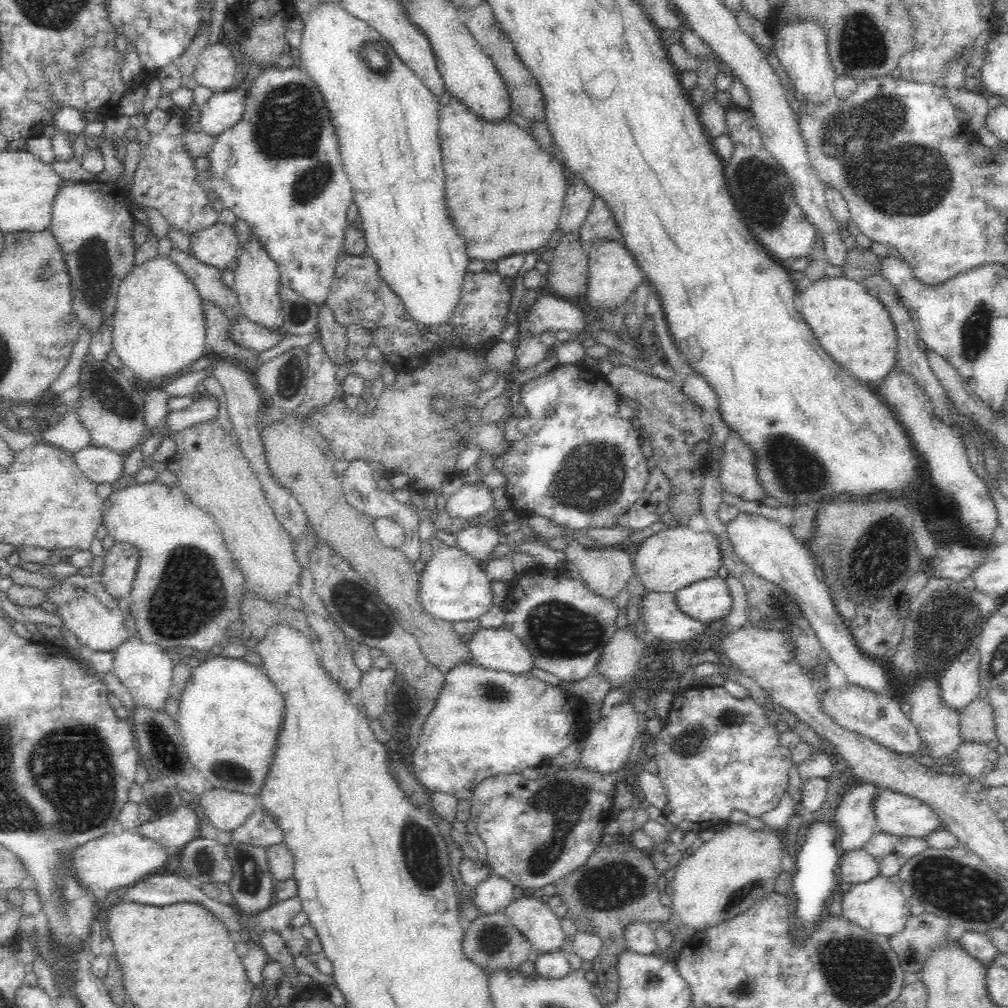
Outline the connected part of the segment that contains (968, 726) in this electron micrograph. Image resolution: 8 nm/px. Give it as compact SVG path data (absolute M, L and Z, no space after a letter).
M976 697L961 708L960 738L990 743L997 738L994 706L987 698Z

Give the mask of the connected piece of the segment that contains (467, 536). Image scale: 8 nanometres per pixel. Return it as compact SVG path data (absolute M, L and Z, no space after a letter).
M487 523L478 524L478 526L466 526L455 536L457 537L455 547L472 555L482 564L491 558L491 550L504 540L504 534Z

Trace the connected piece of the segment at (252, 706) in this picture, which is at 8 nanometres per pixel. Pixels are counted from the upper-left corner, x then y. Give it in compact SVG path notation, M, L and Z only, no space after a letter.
M216 651L213 656L203 661L196 668L193 668L192 675L179 694L178 701L178 718L177 724L180 733L185 741L186 751L188 752L192 765L204 776L211 788L217 787L230 791L235 791L257 798L262 792L266 778L271 772L276 752L278 751L279 739L283 732L284 716L286 716L286 705L284 704L284 695L276 688L276 685L268 678L262 667L245 662L242 659L233 659L230 657L216 656Z

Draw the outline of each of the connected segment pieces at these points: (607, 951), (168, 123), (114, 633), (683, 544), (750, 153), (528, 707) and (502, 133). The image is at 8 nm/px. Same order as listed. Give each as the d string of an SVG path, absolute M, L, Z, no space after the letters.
M619 834L614 836L614 841L606 846L597 846L586 862L576 868L573 872L565 875L558 883L559 894L563 895L563 900L568 905L567 918L576 924L579 931L596 933L601 938L601 951L592 960L591 970L596 974L596 989L600 1000L605 1003L613 1003L618 998L619 978L618 958L620 952L628 950L626 944L626 926L632 922L647 924L652 921L666 922L674 916L674 911L670 906L660 902L660 895L663 891L663 877L656 870L656 865L652 861L648 851L638 850L631 843L631 834Z
M176 106L168 110L157 108L147 116L144 126L149 132L150 140L146 146L141 147L140 159L132 174L131 196L141 206L156 208L168 222L169 228L191 236L194 232L214 224L220 212L208 198L206 184L200 184L196 180L196 159L190 155L184 136L188 132L199 132L199 122L192 120L186 111L179 111Z
M79 573L66 576L61 584L45 590L48 600L56 605L63 627L72 630L86 651L115 651L130 639L138 639L138 631L124 624L126 615L120 609L119 599L112 596L100 581Z
M701 524L669 525L640 543L640 548L638 548L634 558L635 574L639 576L647 592L670 592L674 594L682 587L695 583L697 580L717 577L718 570L724 566L722 546L721 538Z
M728 109L726 112L726 126L728 127L727 134L734 139L736 148L734 148L734 154L732 154L730 162L724 164L724 174L734 204L740 212L740 216L742 216L742 222L753 233L756 242L759 242L764 251L779 264L783 264L784 260L790 260L790 258L794 261L800 260L800 258L806 258L807 261L811 260L813 258L812 250L814 250L814 244L816 244L816 225L808 219L804 209L796 201L796 191L793 190L792 183L786 176L784 169L764 146L753 113L749 109Z
M470 662L458 664L445 673L445 677L446 684L440 692L438 704L430 712L414 748L414 774L428 792L442 791L458 800L470 799L472 789L488 776L536 768L544 761L558 756L587 732L588 704L560 686L546 683L536 676L487 669L481 664Z
M448 92L440 96L439 101L439 141L446 176L444 204L452 226L466 242L466 257L469 261L481 260L492 267L499 259L516 254L526 256L542 248L559 226L568 185L564 167L538 146L532 132L524 132L509 120L500 124L485 123Z

